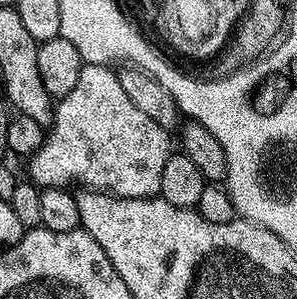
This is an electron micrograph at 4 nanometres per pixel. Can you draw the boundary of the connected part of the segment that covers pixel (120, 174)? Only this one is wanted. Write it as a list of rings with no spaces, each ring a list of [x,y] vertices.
[[[84,63],[81,78],[77,78],[77,86],[69,90],[54,105],[53,129],[55,133],[48,135],[43,141],[43,149],[30,157],[30,179],[39,186],[63,186],[66,180],[84,180],[84,185],[97,190],[108,190],[117,196],[142,196],[151,198],[159,191],[159,175],[165,166],[169,149],[167,149],[168,129],[162,124],[153,122],[145,110],[137,110],[133,106],[133,98],[125,94],[118,75],[107,69],[106,63]]]

